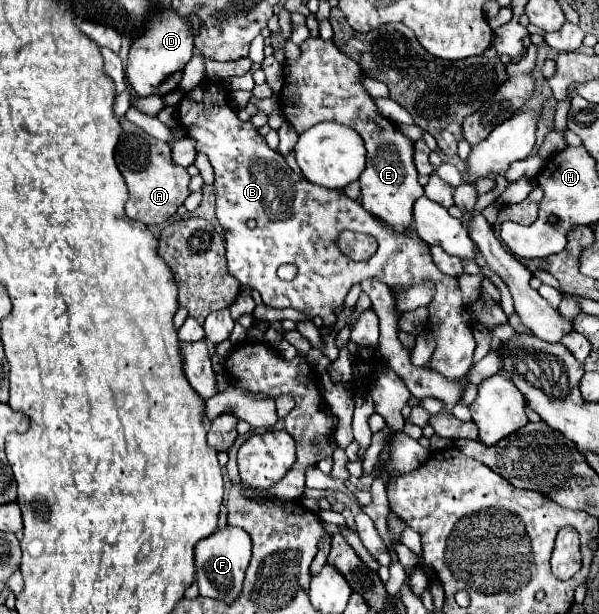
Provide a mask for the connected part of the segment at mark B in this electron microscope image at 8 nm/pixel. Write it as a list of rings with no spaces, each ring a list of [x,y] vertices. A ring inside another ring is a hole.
[[[202,80],[184,94],[178,106],[178,118],[188,136],[196,140],[198,152],[208,154],[214,168],[216,218],[226,242],[228,272],[242,286],[258,290],[262,302],[270,308],[294,308],[310,318],[320,316],[328,328],[334,324],[334,310],[342,306],[356,282],[378,278],[390,290],[406,290],[422,282],[432,282],[434,296],[426,308],[430,318],[436,318],[432,330],[436,350],[430,358],[430,368],[450,382],[458,382],[468,374],[476,348],[472,326],[462,318],[464,302],[458,280],[438,270],[430,256],[430,244],[416,236],[414,230],[394,230],[342,190],[322,188],[298,176],[250,122],[238,120],[224,86]],[[250,218],[258,222],[252,230],[246,226]],[[342,230],[374,236],[378,242],[376,254],[366,262],[348,260],[336,246]],[[280,264],[294,264],[298,268],[296,278],[290,282],[280,280],[276,274]]]

